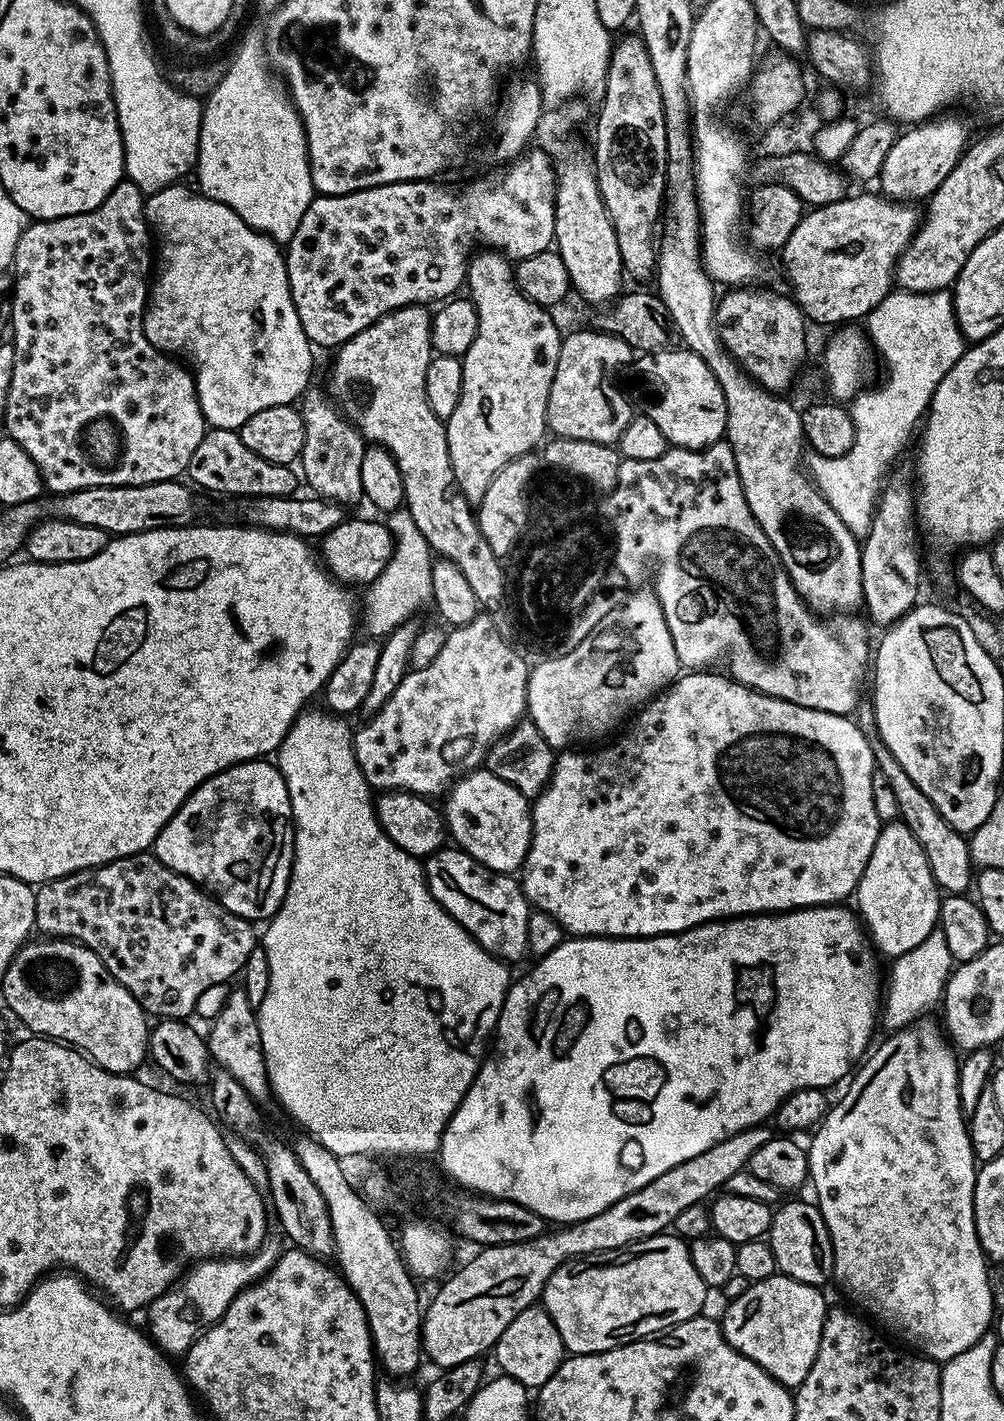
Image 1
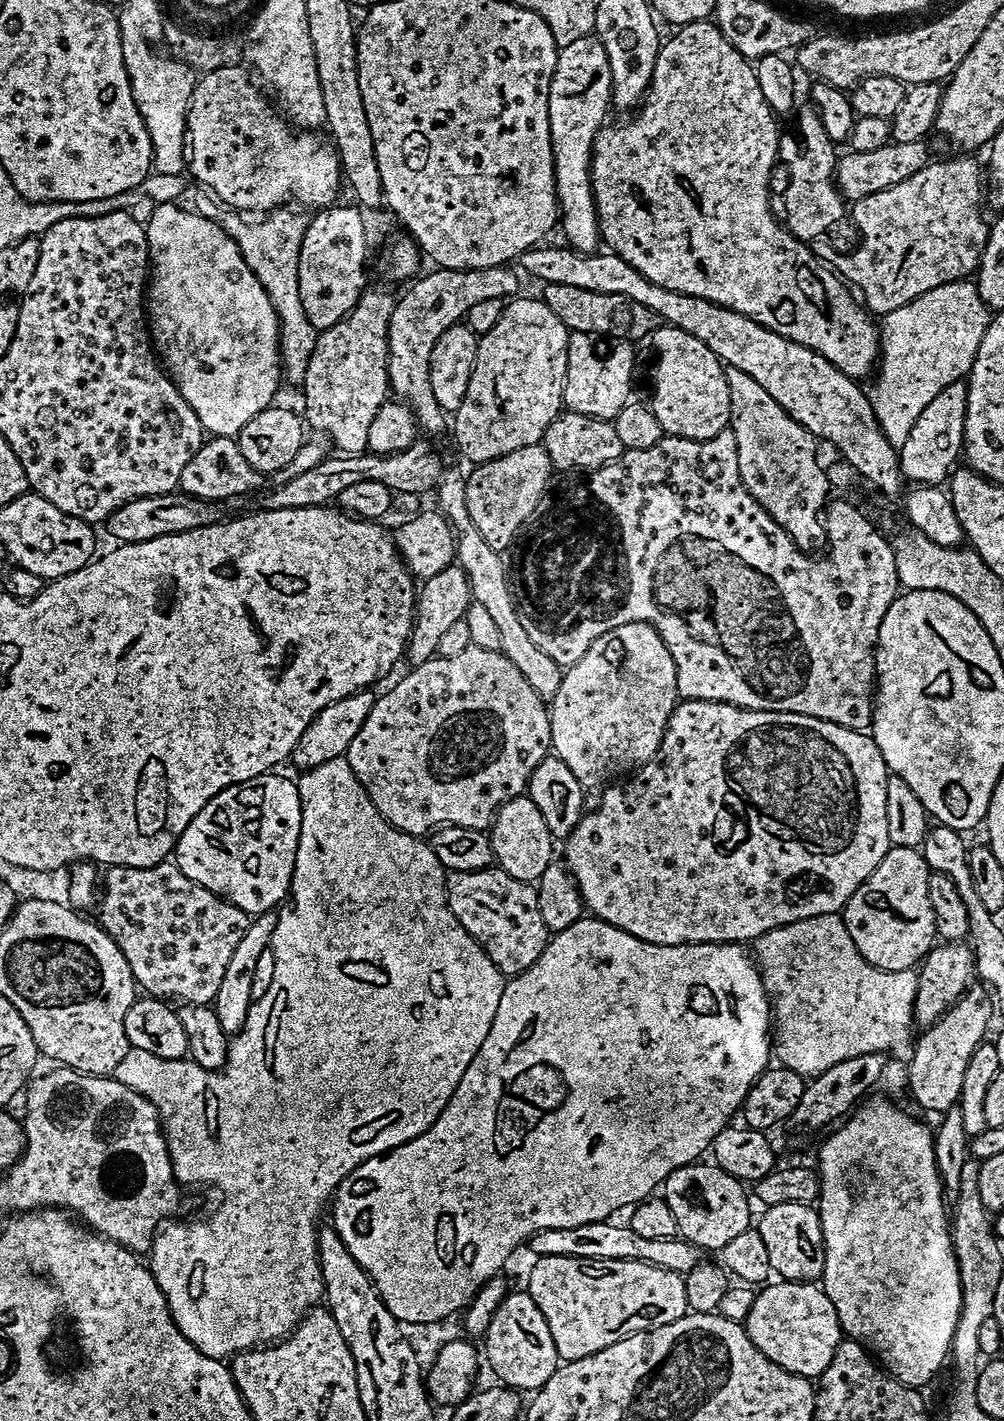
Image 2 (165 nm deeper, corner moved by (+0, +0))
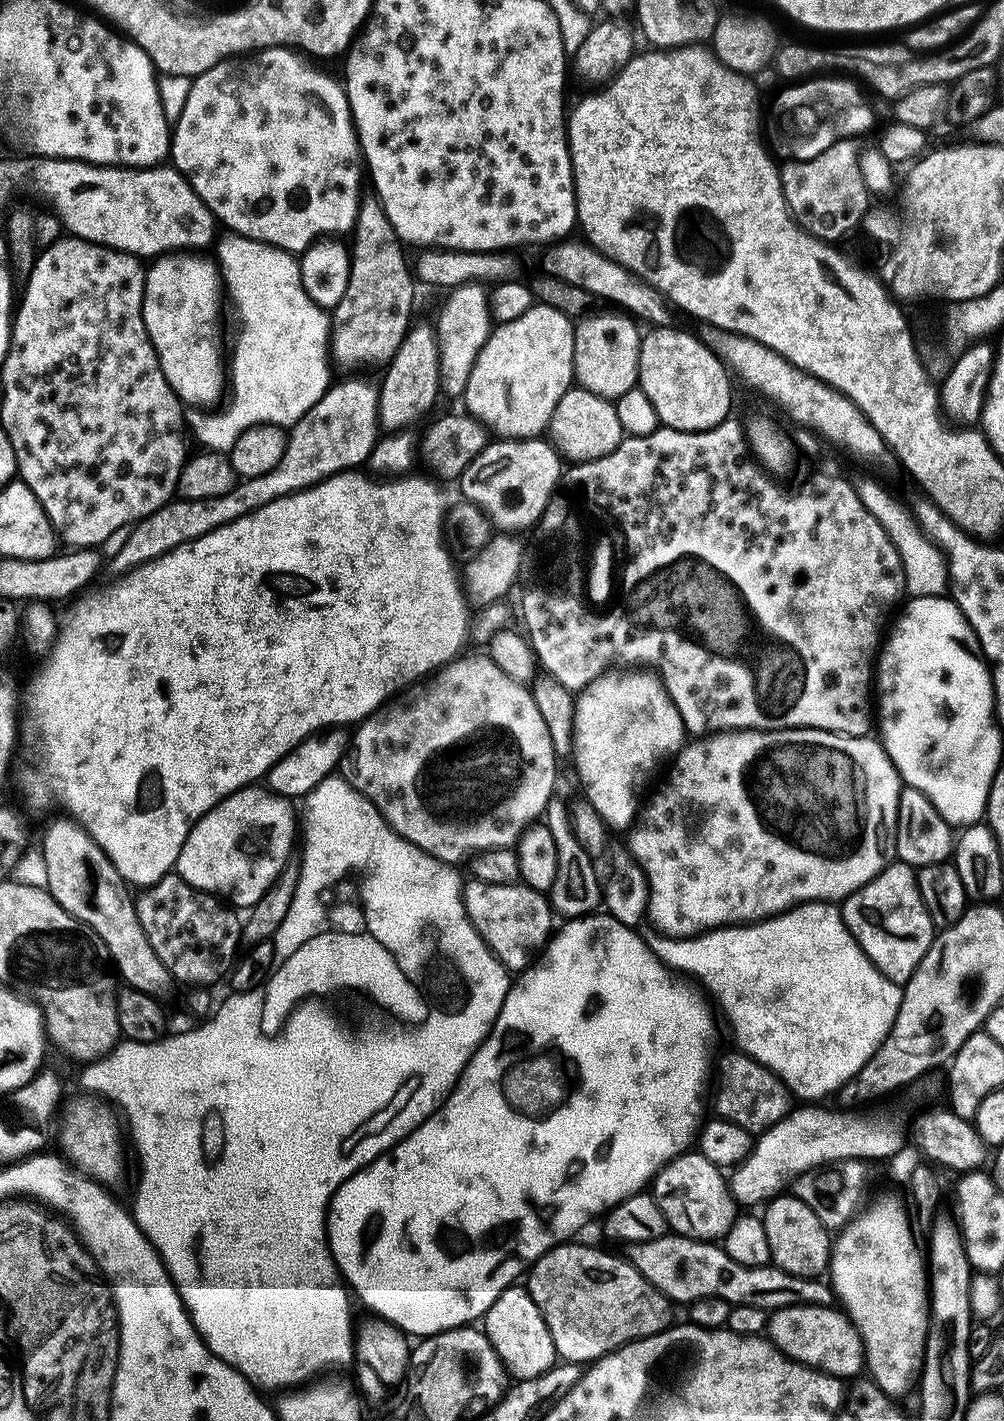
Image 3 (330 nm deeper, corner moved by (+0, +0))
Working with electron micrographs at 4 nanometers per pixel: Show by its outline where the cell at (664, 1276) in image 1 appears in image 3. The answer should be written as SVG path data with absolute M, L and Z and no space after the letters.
M565 1242L551 1248L532 1265L526 1276L528 1293L534 1298L550 1330L556 1355L561 1361L587 1366L607 1352L613 1352L623 1344L629 1344L631 1340L653 1336L655 1332L662 1332L673 1323L673 1305L670 1300L626 1259L576 1243Z

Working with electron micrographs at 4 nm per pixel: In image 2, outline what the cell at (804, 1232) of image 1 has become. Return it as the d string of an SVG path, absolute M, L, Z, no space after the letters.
M779 1204L758 1220L762 1242L766 1242L768 1266L788 1282L816 1282L824 1275L825 1246L820 1213L812 1204Z

